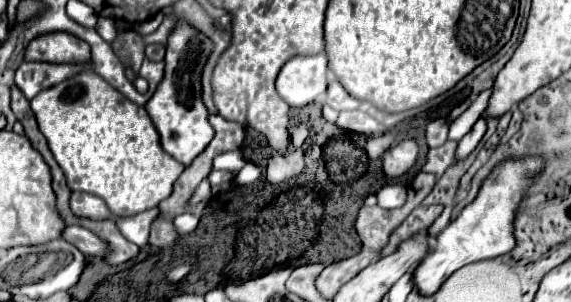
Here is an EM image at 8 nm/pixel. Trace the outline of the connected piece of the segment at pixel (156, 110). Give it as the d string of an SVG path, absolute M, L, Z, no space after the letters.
M189 25L177 27L169 41L167 41L167 53L165 53L165 79L159 83L157 91L145 105L157 133L161 147L175 157L185 167L191 165L191 161L211 143L215 131L207 121L207 109L201 101L201 69L207 61L207 55L211 51L213 43L203 33L197 33Z

